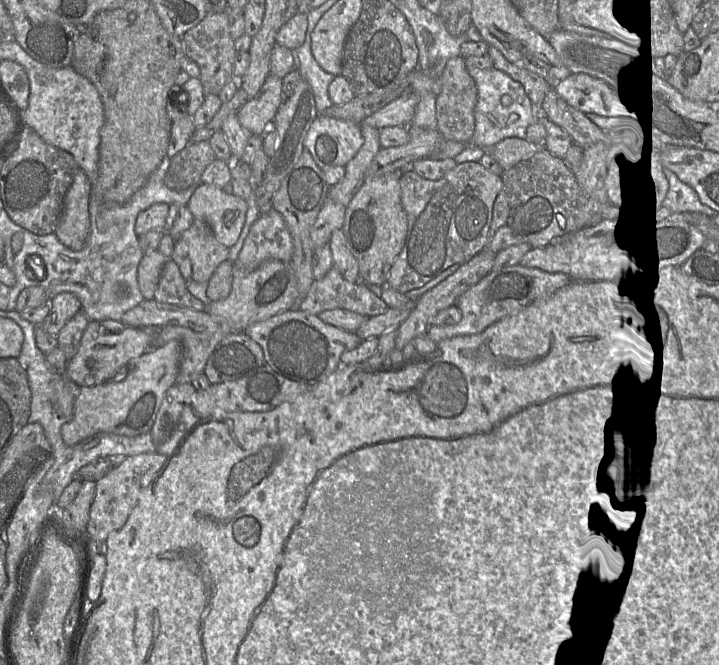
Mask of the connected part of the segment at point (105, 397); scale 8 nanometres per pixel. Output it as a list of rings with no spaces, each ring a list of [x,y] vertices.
[[[171,340],[156,349],[131,359],[124,372],[93,386],[81,386],[74,402],[73,418],[62,425],[65,444],[73,446],[97,433],[137,436],[150,432],[165,392],[176,383],[182,345]]]

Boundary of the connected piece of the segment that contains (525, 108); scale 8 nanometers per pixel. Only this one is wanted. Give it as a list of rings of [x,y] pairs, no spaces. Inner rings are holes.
[[[468,66],[468,72],[475,80],[478,99],[475,107],[475,131],[471,145],[490,150],[506,138],[526,139],[527,128],[540,119],[539,109],[532,103],[523,85],[512,79],[507,73],[492,69],[479,69]],[[503,96],[512,97],[511,105],[502,104]]]

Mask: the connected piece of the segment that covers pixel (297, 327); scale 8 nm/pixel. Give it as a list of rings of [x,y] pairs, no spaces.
[[[298,308],[288,309],[266,320],[253,323],[244,333],[261,346],[266,364],[270,368],[287,379],[307,386],[314,386],[325,380],[341,366],[341,355],[356,348],[362,341],[355,332],[327,324],[317,315]]]

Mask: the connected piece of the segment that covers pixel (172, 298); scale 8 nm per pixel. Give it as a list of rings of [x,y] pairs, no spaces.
[[[168,258],[161,270],[154,299],[158,302],[174,304],[206,311],[207,305],[195,298],[186,287],[186,280],[183,278],[176,262]]]

